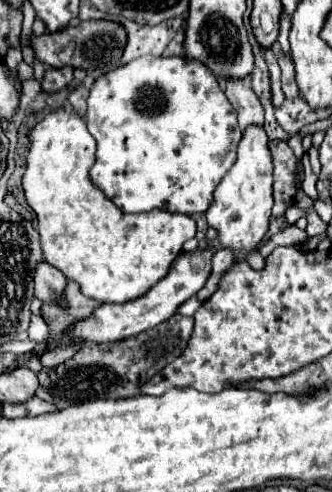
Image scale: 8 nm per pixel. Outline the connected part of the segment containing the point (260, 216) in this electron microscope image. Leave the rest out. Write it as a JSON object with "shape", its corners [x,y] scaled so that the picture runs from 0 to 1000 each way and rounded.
{"shape":[[[750,256],[750,264],[738,264],[720,289],[714,329],[696,337],[684,358],[654,378],[642,411],[623,427],[623,451],[636,463],[654,467],[654,492],[678,508],[702,512],[708,537],[744,533],[744,520],[756,512],[774,512],[774,504],[792,496],[798,476],[810,472],[810,447],[822,423],[816,350],[822,350],[822,333],[804,301],[804,272],[792,260]]]}

